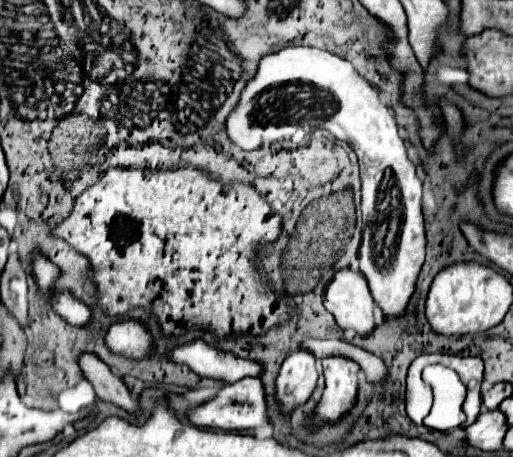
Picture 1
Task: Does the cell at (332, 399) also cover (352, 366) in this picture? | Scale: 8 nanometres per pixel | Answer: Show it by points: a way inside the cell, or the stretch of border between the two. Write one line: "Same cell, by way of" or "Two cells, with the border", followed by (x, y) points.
Same cell, by way of (337, 396), (346, 366)

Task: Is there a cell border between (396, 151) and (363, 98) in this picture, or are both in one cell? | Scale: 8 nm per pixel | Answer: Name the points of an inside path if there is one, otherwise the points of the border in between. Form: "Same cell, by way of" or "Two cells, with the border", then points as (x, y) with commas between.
Same cell, by way of (383, 130)

